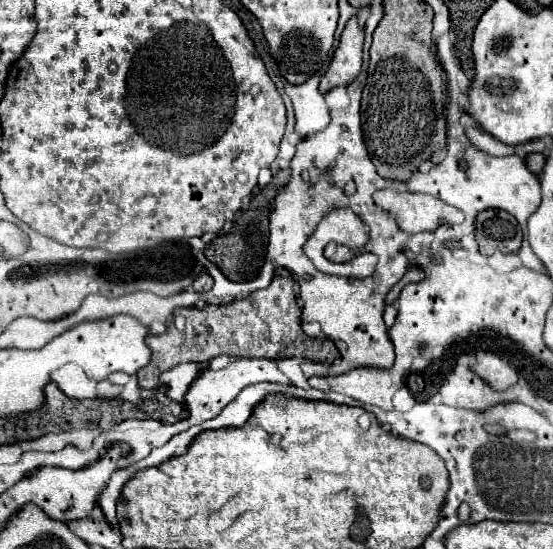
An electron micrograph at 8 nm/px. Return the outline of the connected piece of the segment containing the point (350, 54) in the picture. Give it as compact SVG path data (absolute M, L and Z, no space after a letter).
M353 16L341 34L341 42L339 48L335 50L329 70L321 78L319 84L321 94L327 94L337 86L347 86L349 82L353 82L361 70L361 56L363 56L363 28L359 28L357 16Z

